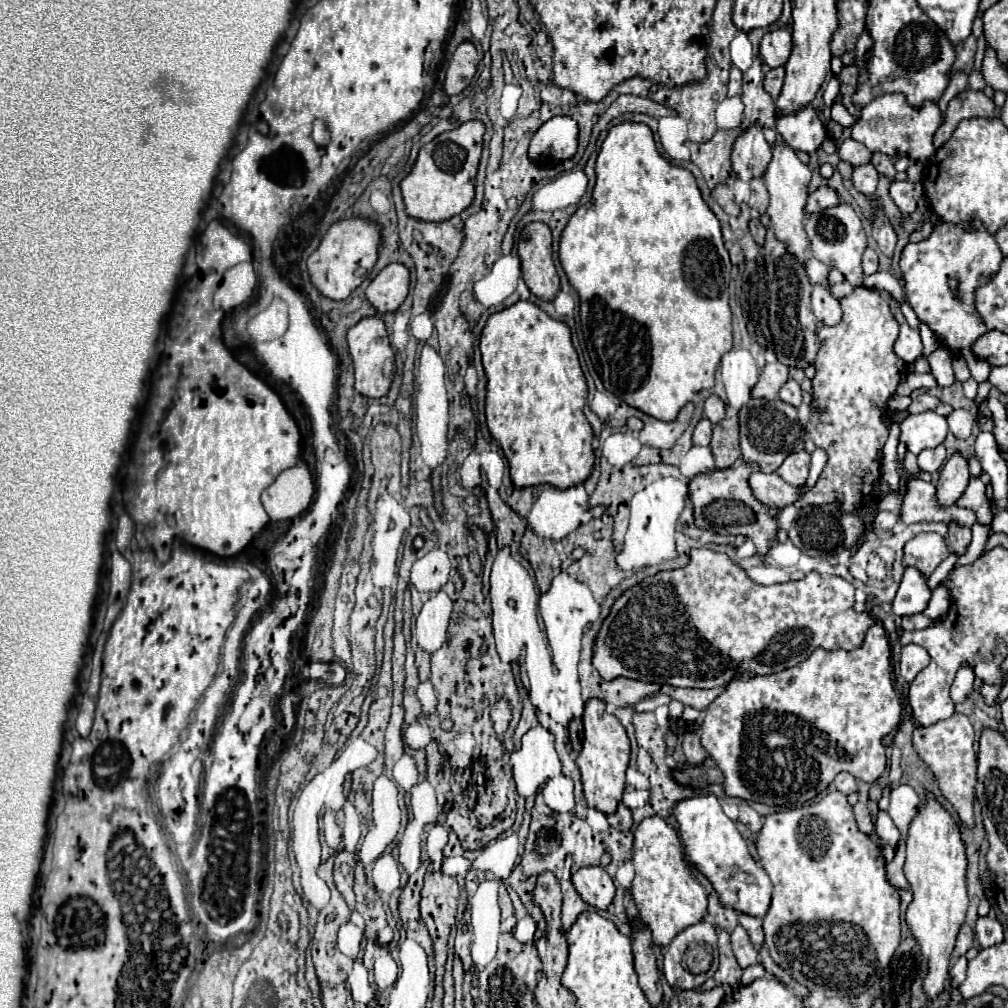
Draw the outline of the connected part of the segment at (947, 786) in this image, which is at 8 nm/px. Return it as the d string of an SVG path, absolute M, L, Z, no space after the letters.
M952 714L932 726L918 726L912 732L912 746L932 770L942 796L954 806L962 826L974 826L974 786L976 786L976 752L974 730L964 714Z

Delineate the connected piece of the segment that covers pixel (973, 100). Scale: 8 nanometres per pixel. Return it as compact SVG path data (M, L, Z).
M968 88L960 94L956 94L948 102L948 108L944 112L944 120L934 134L934 148L940 148L952 136L952 132L958 126L960 120L978 118L978 116L992 118L994 112L996 112L996 106L990 98L984 96L984 92L974 92L974 90Z

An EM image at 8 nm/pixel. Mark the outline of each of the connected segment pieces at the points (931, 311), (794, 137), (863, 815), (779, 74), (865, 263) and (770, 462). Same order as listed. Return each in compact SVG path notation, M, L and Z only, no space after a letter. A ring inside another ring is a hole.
M970 222L976 230L968 230L968 224L952 226L938 224L932 234L922 242L908 242L900 256L900 270L904 278L904 290L910 306L918 314L918 318L934 332L940 346L954 352L968 362L970 374L976 382L988 380L990 364L986 360L978 360L972 352L974 342L988 332L982 316L974 308L974 292L978 286L984 286L998 270L1002 262L1002 252L990 232L984 232L980 222ZM950 280L958 280L956 294L950 288Z
M806 106L796 114L780 116L776 130L796 152L816 152L826 138L826 128L812 106Z
M858 802L858 804L854 806L854 816L856 816L858 828L860 828L862 832L866 832L866 834L872 834L872 832L874 832L874 822L872 822L872 816L870 816L866 804Z
M772 68L766 72L766 78L764 78L764 90L776 100L780 90L782 90L782 84L784 84L784 68Z
M866 248L862 256L862 268L864 268L864 276L870 276L878 270L878 254L872 248Z
M752 398L740 410L740 446L744 462L756 462L760 466L760 472L766 474L776 472L788 454L804 448L804 430L802 424L798 422L796 408L780 398L776 400Z

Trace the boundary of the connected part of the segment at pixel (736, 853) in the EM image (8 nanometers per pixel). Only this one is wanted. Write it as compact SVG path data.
M710 794L682 800L676 804L674 814L680 824L680 836L688 862L694 864L712 882L720 896L720 904L736 912L762 918L770 908L772 882L766 872L756 866L736 824L722 812L718 798Z

